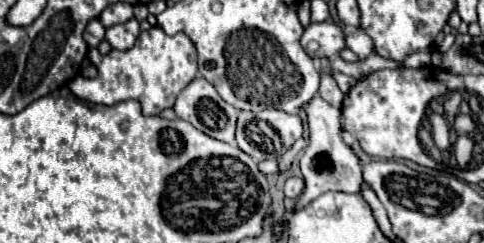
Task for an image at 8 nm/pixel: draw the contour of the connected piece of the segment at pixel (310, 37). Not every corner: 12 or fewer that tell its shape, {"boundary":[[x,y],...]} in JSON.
{"boundary":[[333,21],[311,23],[301,37],[309,57],[329,59],[345,49]]}

